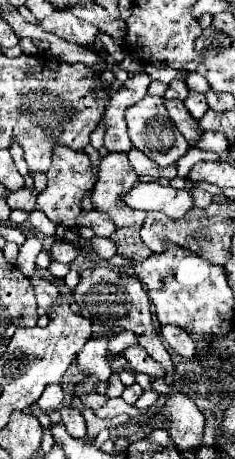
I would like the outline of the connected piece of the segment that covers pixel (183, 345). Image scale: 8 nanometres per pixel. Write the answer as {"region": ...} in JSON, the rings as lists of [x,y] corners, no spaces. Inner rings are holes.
{"region":[[[166,324],[166,326],[162,326],[160,332],[162,332],[164,340],[170,344],[170,348],[178,356],[184,356],[184,358],[192,358],[194,356],[194,342],[192,342],[192,338],[182,328]]]}

